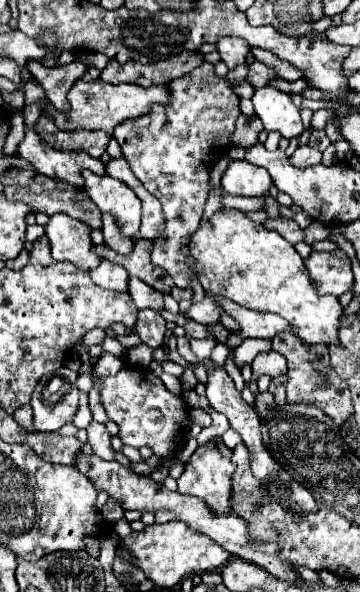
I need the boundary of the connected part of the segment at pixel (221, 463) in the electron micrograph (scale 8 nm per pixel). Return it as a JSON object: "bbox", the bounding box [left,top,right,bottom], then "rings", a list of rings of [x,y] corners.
{"bbox":[178,437,236,515],"rings":[[[220,437],[210,439],[208,443],[200,445],[190,461],[186,463],[184,473],[178,477],[178,493],[180,495],[196,495],[202,501],[208,503],[208,507],[220,515],[232,513],[230,511],[230,477],[236,469],[236,465],[230,461],[232,449],[228,449]]]}

